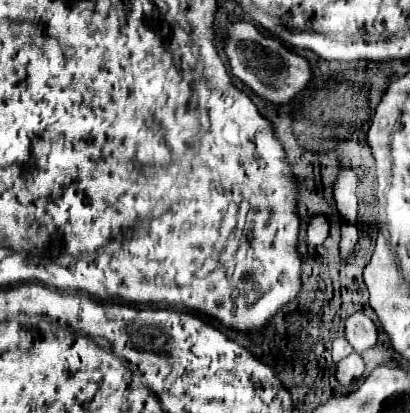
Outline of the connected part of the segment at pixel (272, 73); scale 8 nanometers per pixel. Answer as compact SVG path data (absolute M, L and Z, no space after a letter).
M238 21L238 23L232 23L232 27L228 27L226 53L230 57L232 75L238 77L256 95L272 101L274 105L290 105L296 99L296 95L306 91L314 81L314 75L306 57L292 53L278 39L264 37L254 25L246 21Z

